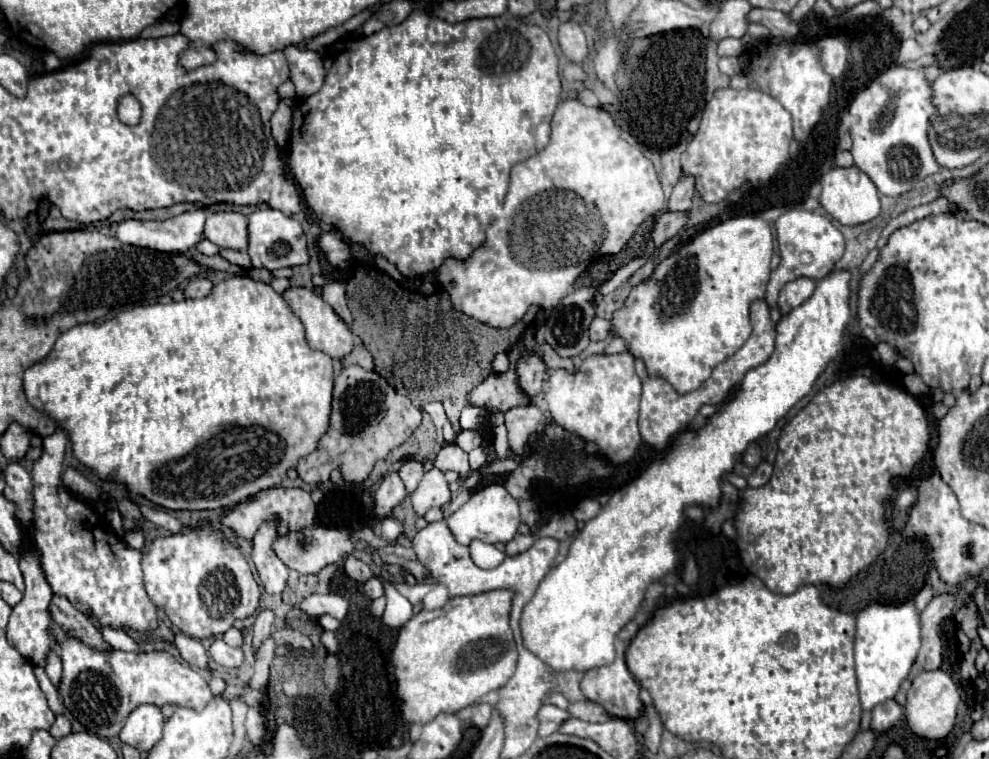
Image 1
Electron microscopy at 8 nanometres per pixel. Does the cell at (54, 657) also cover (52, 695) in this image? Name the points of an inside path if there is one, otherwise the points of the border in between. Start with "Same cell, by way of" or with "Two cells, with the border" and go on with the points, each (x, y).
Two cells, with the border (44, 668), (45, 672), (47, 673), (47, 676), (50, 678), (50, 681), (57, 688), (59, 688)

